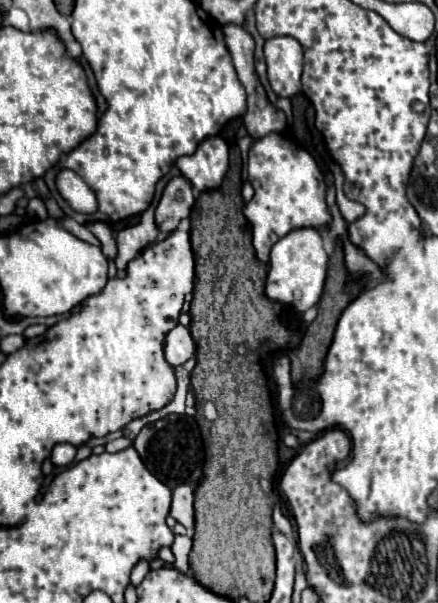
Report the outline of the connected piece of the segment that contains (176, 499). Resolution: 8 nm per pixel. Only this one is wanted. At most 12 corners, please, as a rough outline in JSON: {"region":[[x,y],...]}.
{"region":[[192,486],[172,490],[174,516],[188,534],[194,532]]}

